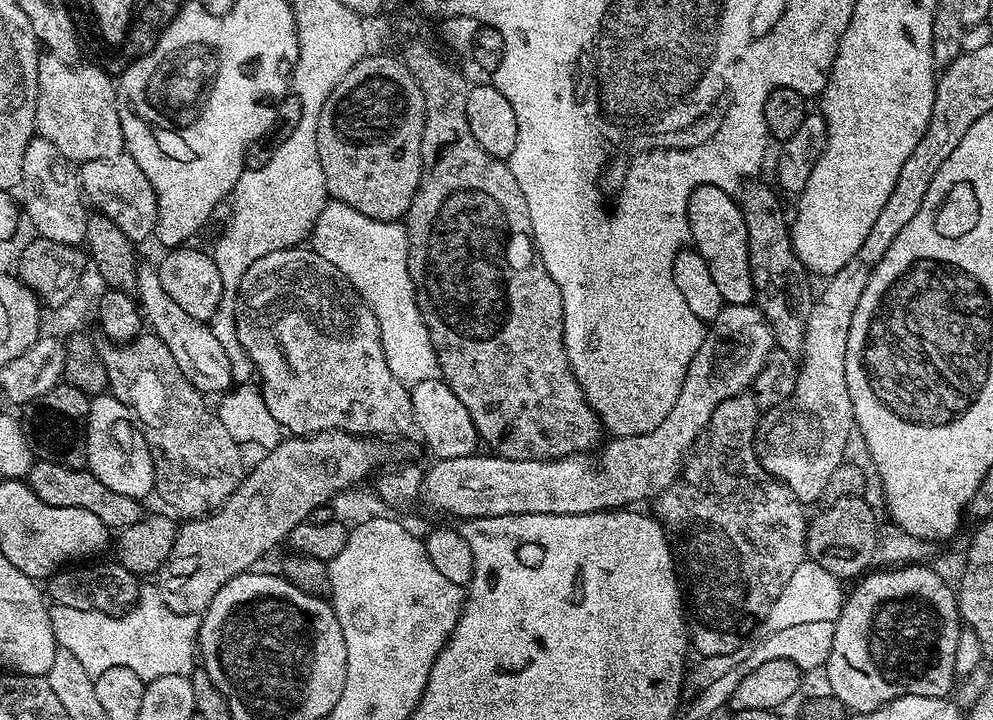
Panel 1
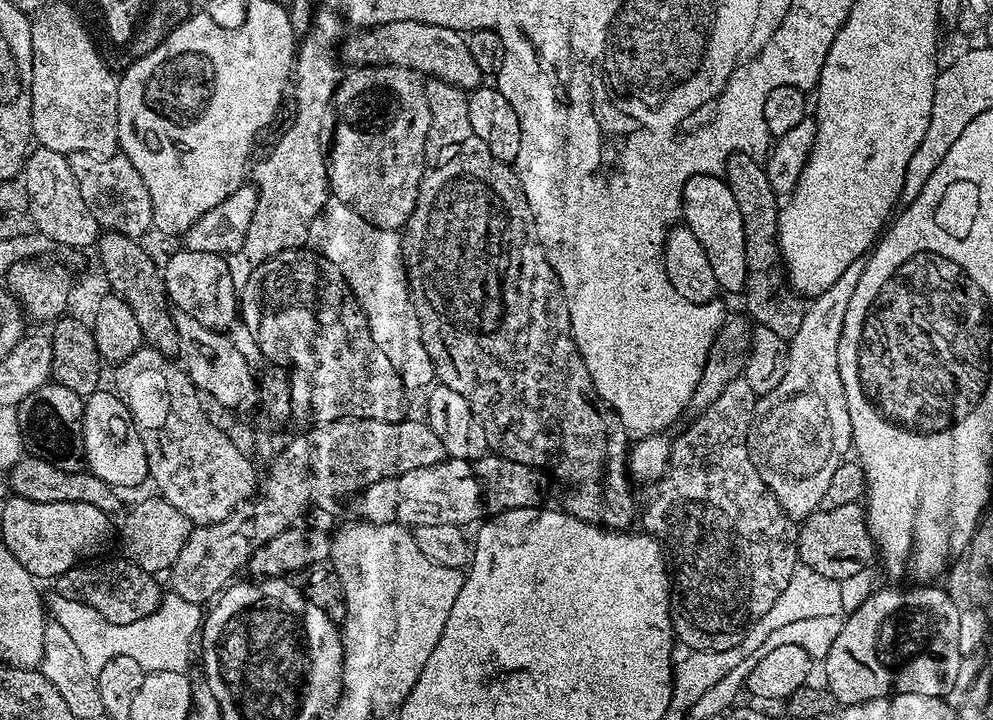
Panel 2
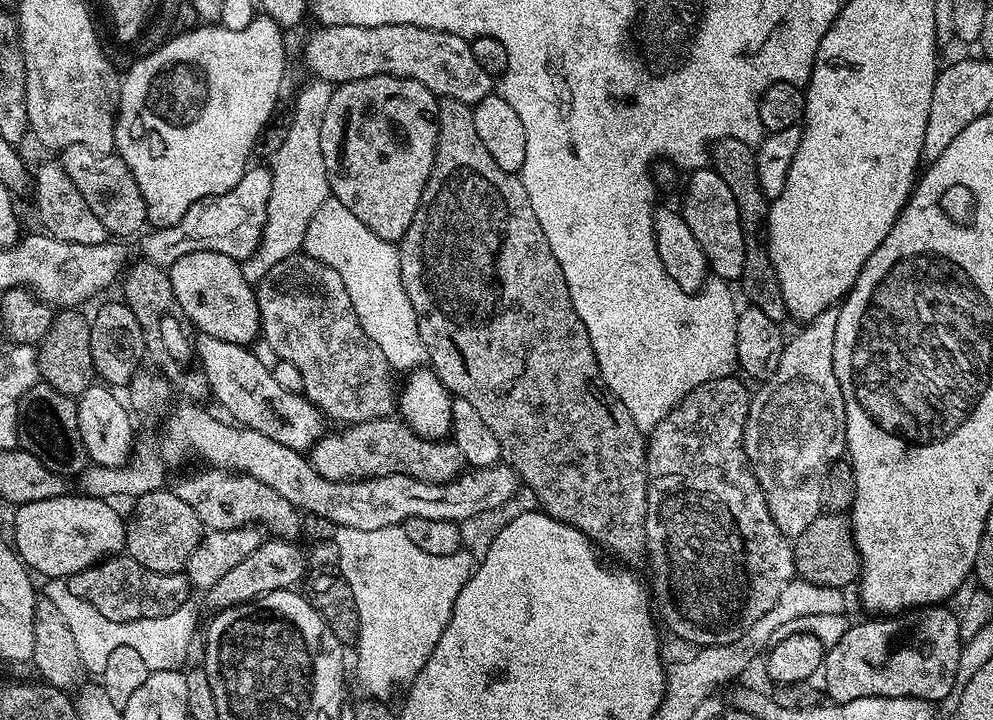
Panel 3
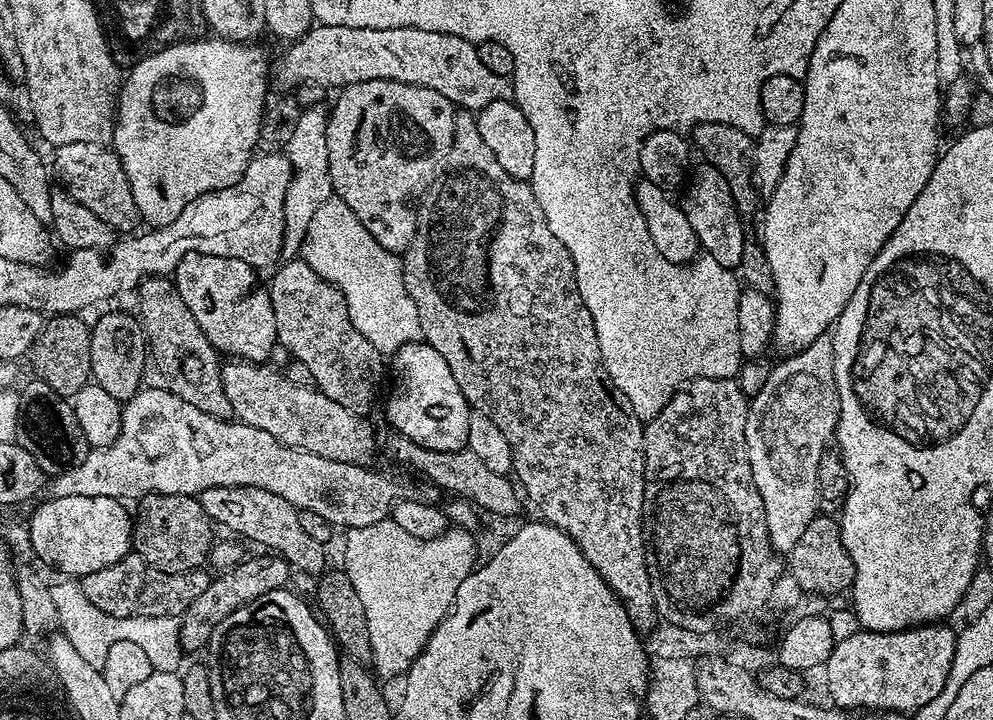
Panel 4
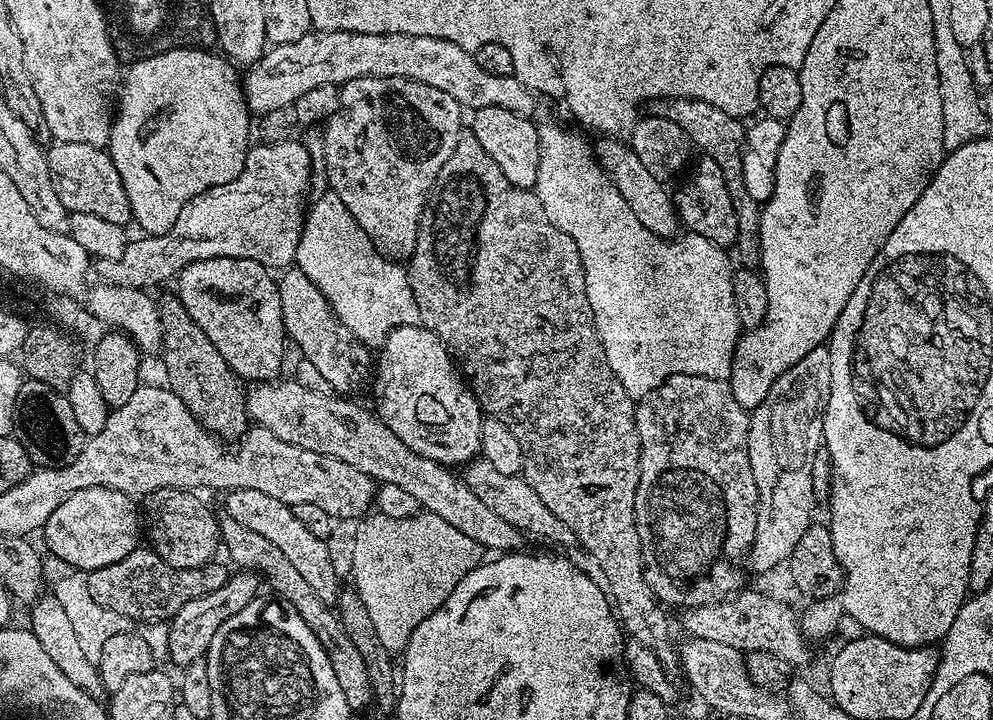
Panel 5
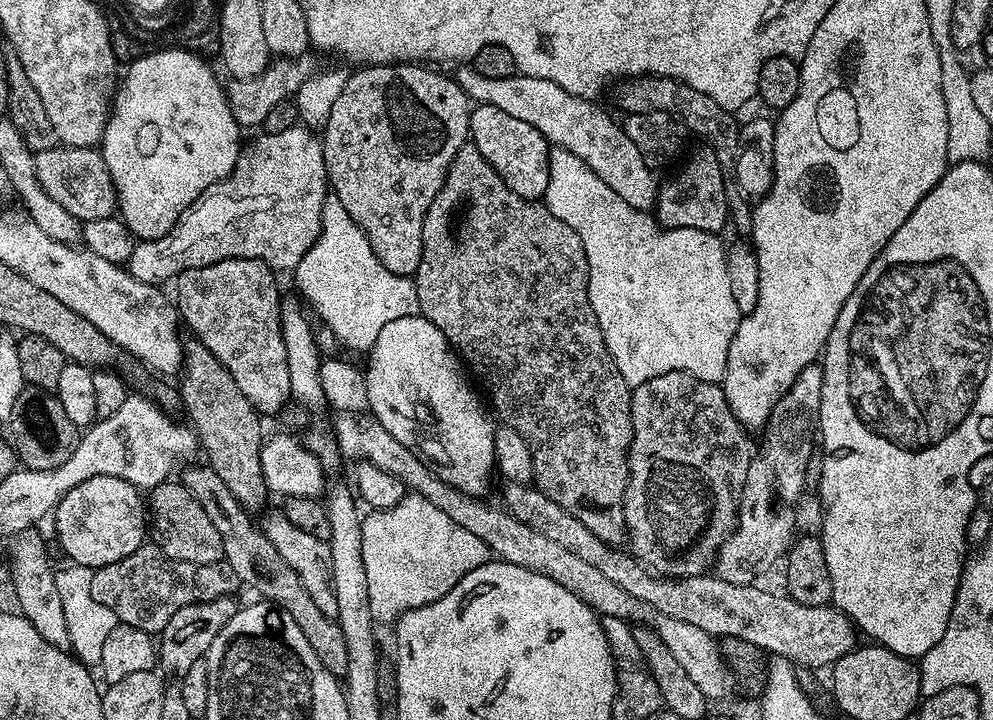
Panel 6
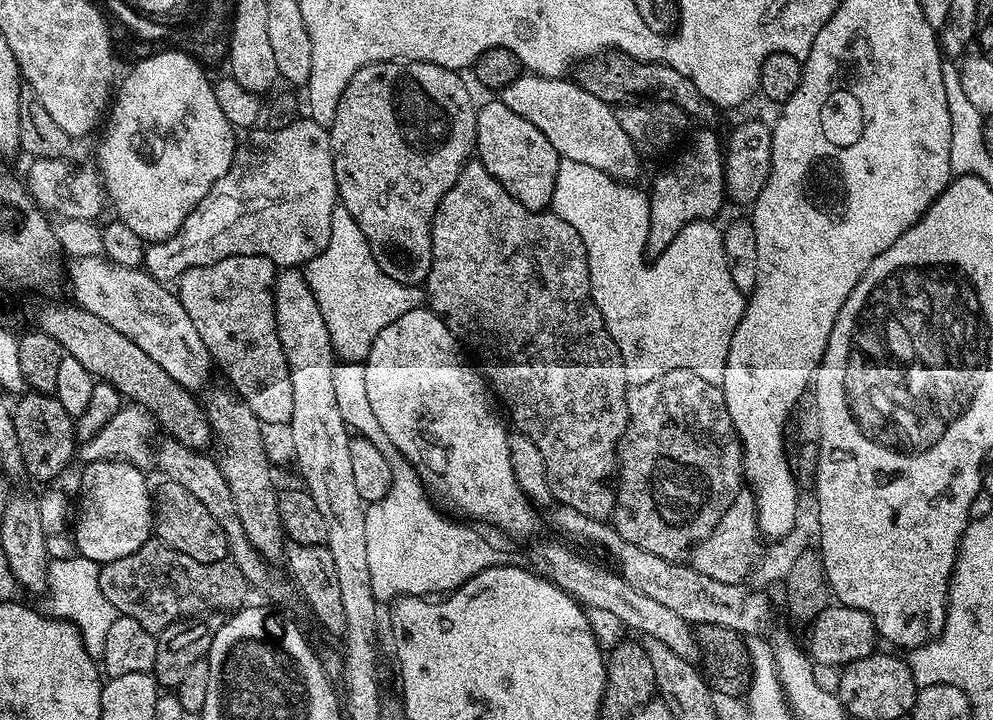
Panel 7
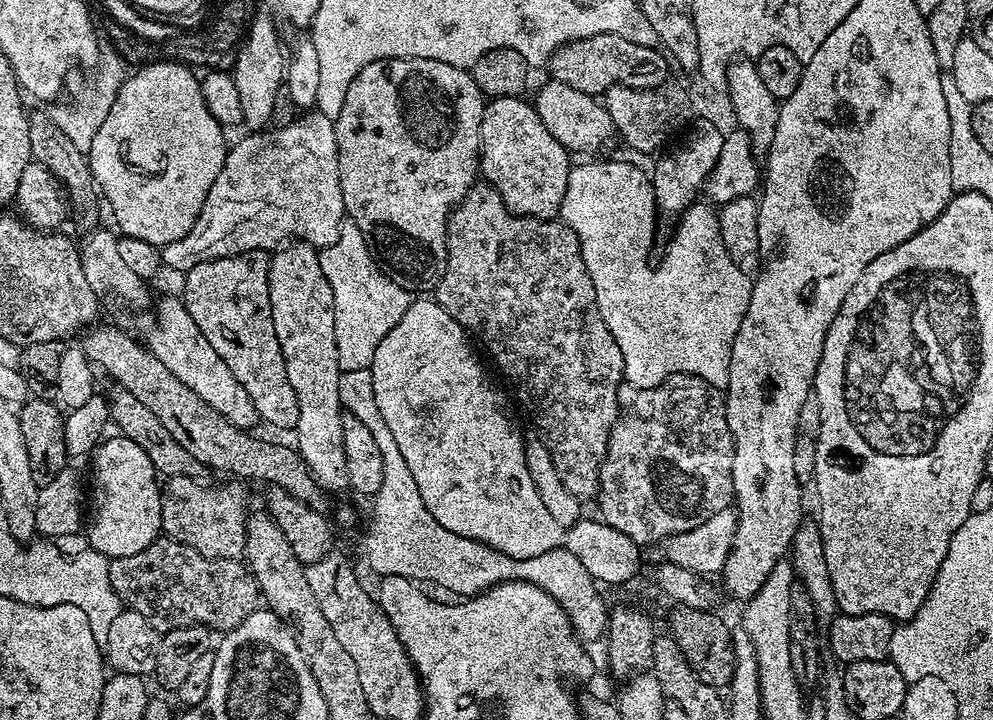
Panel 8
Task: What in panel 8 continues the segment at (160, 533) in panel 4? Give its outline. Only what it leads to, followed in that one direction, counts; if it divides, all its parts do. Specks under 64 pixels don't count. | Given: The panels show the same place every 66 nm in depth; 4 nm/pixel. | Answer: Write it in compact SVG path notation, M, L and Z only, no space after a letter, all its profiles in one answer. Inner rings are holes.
M169 476L163 481L160 493L163 535L215 560L240 560L244 555L246 522L250 511L248 496L244 493L245 485L228 482L232 484L220 484L215 488L204 483L185 476Z

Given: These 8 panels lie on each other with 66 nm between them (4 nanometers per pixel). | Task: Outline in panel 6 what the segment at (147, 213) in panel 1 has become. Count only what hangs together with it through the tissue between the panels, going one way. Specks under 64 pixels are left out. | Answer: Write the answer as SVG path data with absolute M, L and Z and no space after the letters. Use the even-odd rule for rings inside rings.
M59 146L37 152L35 158L38 182L42 182L42 190L46 190L46 194L50 194L54 202L62 202L62 207L74 219L83 222L113 218L118 208L116 187L103 155L96 148Z

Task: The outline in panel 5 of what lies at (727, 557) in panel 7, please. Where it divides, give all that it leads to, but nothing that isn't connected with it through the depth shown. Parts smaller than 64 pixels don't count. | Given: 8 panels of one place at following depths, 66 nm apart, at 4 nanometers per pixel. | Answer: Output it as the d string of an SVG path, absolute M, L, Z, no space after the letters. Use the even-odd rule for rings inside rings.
M821 346L810 350L806 358L794 362L790 370L786 370L774 382L770 394L761 404L751 409L748 418L748 457L750 470L754 475L755 485L758 486L760 502L756 509L756 540L750 549L752 568L756 572L768 572L787 561L788 555L798 546L802 534L814 522L814 510L808 504L817 507L814 498L813 463L815 454L824 442L824 411L830 398L830 354L827 347Z

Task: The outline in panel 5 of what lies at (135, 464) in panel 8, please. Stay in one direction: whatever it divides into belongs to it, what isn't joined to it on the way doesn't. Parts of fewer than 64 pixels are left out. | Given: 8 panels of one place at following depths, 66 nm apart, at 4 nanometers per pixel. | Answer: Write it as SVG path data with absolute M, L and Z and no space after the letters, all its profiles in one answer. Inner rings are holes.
M109 488L78 490L74 494L70 494L70 498L66 498L66 502L62 502L62 506L58 506L58 510L54 510L54 514L50 514L50 518L42 529L44 544L62 563L72 567L69 569L79 570L84 574L98 570L102 566L114 566L114 562L122 562L122 558L126 558L126 554L130 554L138 547L136 535L139 532L141 535L142 520L138 515L137 505L135 508L132 504L135 504L133 497L122 494L118 490Z

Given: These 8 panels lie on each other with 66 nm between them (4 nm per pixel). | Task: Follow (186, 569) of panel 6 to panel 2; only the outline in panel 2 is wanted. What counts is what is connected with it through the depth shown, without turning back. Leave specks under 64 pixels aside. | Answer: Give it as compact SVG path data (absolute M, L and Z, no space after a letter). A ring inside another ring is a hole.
M117 558L117 560L104 560L101 564L96 562L81 562L76 567L66 570L61 576L55 577L54 591L62 594L62 598L70 598L70 602L82 602L87 608L93 608L106 622L111 624L129 624L138 622L150 614L154 614L162 603L162 591L160 584L153 573L142 570L137 564L132 564L129 560Z

